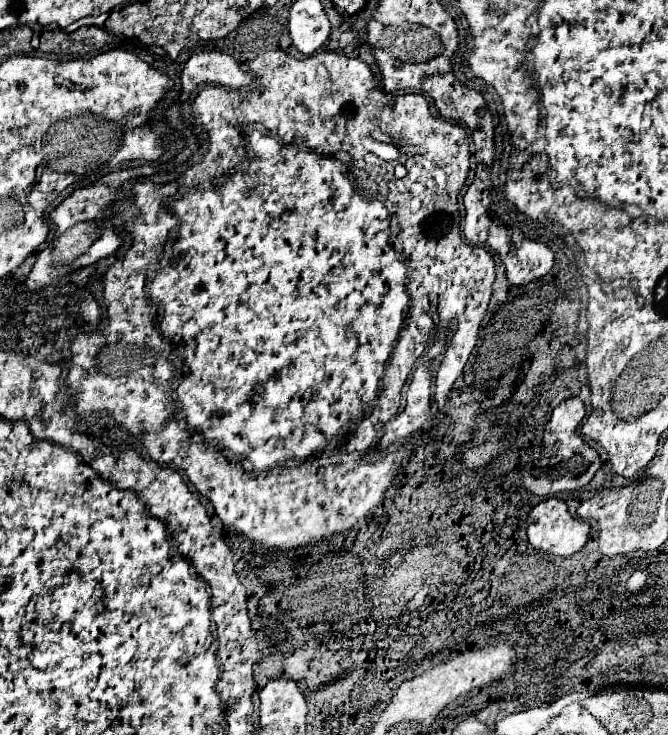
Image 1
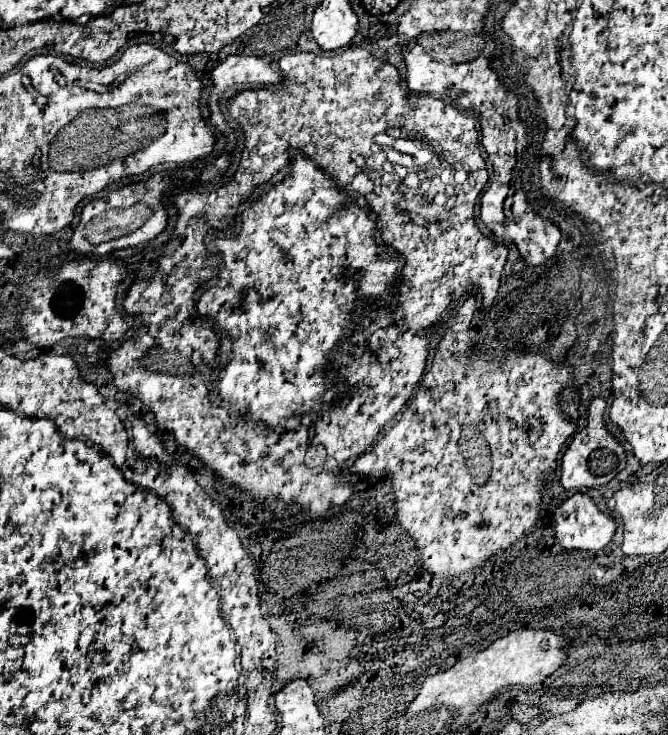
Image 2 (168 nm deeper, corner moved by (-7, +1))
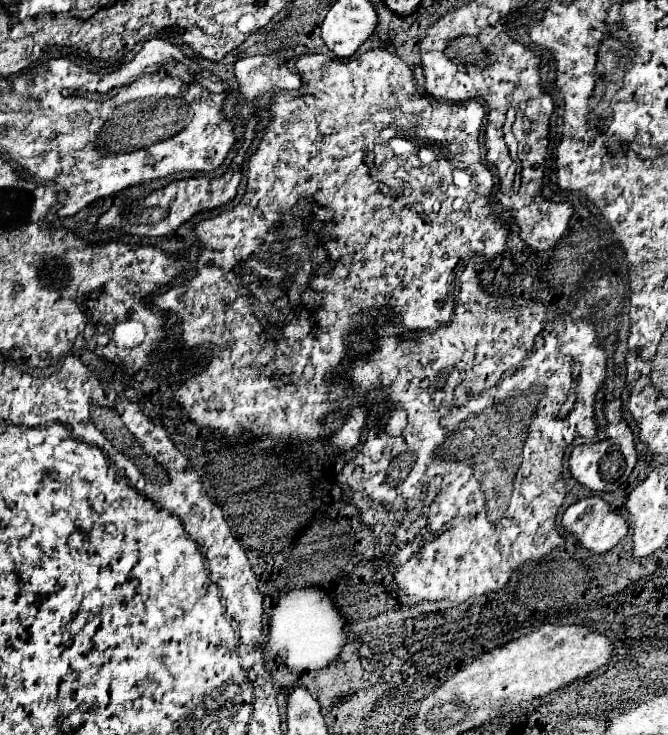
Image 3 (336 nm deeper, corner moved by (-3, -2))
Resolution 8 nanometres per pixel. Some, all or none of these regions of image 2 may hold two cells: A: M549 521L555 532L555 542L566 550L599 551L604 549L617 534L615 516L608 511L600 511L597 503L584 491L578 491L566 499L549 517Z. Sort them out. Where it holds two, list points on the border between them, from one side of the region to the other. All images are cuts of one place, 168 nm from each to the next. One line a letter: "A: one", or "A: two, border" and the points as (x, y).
A: one

